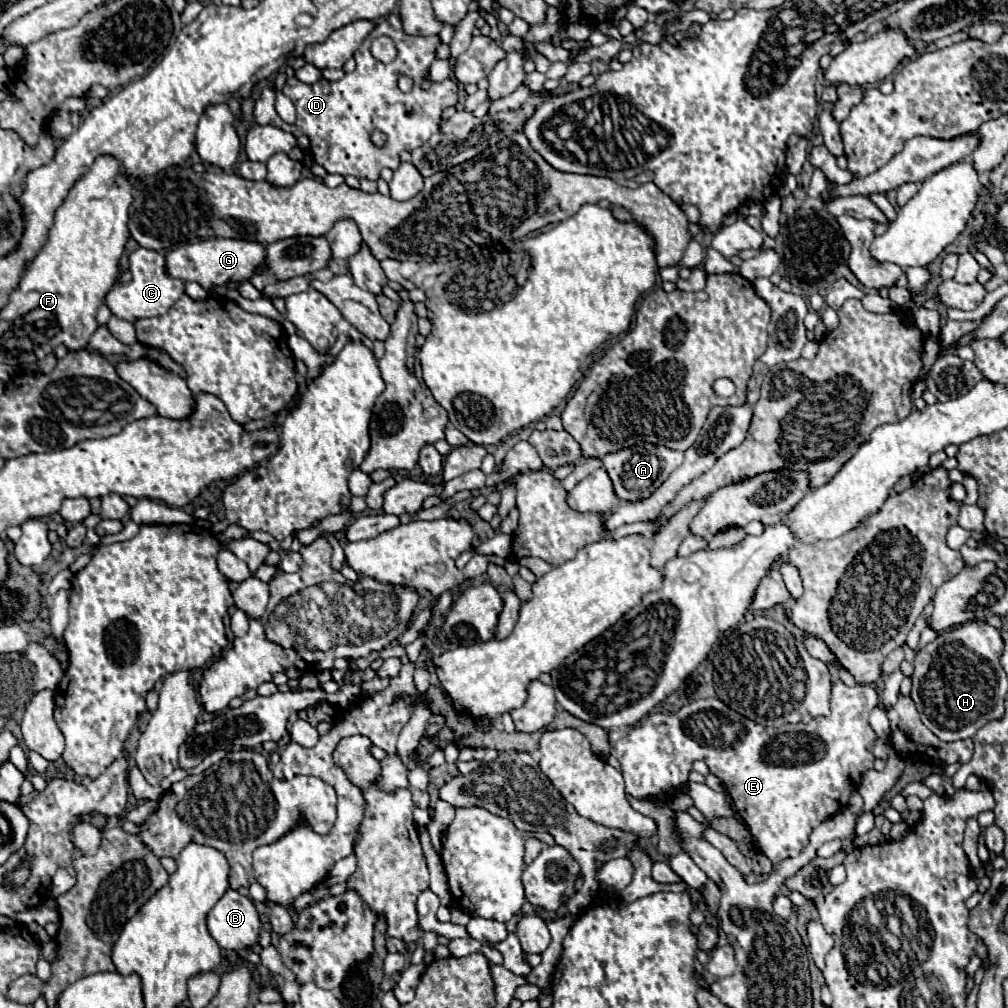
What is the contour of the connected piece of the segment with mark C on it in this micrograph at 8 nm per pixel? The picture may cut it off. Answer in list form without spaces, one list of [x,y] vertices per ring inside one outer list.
[[[138,247],[128,253],[128,263],[130,263],[132,281],[130,283],[116,283],[106,293],[106,305],[112,311],[112,315],[116,315],[118,319],[136,321],[142,317],[156,317],[156,315],[168,313],[168,309],[184,293],[184,281],[168,277],[168,269],[164,269],[164,255],[158,251]]]

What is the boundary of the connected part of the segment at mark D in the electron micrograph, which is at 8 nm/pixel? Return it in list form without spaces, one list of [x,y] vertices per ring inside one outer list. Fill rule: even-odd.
[[[390,13],[382,17],[374,31],[364,39],[360,49],[354,53],[356,69],[352,73],[346,73],[340,81],[330,83],[326,79],[320,79],[312,85],[306,85],[298,81],[296,77],[288,79],[284,85],[284,95],[294,103],[296,107],[296,123],[288,125],[280,119],[274,107],[274,91],[264,89],[260,99],[256,101],[256,123],[258,125],[276,125],[284,131],[294,133],[300,137],[306,133],[310,137],[310,153],[312,159],[322,165],[328,173],[338,175],[354,175],[356,179],[372,179],[378,181],[380,169],[390,167],[396,169],[400,165],[400,153],[412,151],[420,145],[424,145],[442,125],[442,111],[450,105],[456,105],[458,91],[456,83],[452,79],[446,79],[442,83],[432,83],[428,91],[420,87],[424,81],[428,67],[432,65],[434,51],[440,45],[438,37],[410,37],[402,31],[400,15]],[[388,35],[394,39],[398,57],[396,61],[384,65],[376,61],[370,53],[370,43],[374,37]],[[398,75],[410,75],[414,79],[414,87],[410,93],[402,93],[398,89]],[[382,129],[388,137],[388,143],[378,149],[370,141],[370,131]]]

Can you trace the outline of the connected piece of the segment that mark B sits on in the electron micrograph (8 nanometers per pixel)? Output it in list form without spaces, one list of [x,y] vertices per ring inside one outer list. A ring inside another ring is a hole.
[[[228,889],[208,913],[208,931],[220,949],[242,951],[258,941],[262,923],[254,903]]]

